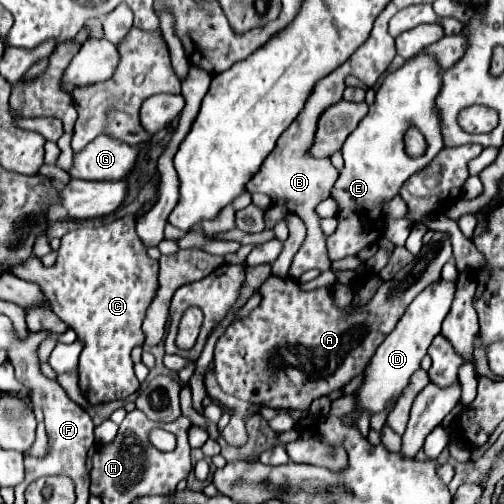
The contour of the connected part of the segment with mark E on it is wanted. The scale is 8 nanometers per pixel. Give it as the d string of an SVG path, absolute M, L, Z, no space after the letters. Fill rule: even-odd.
M419 52L399 70L387 74L383 84L379 86L375 102L369 106L367 116L359 122L355 132L349 134L341 148L345 168L341 170L331 190L331 196L339 202L339 228L327 238L327 250L331 254L331 260L355 256L365 246L375 244L383 236L385 228L385 218L381 218L381 202L397 196L401 184L415 172L423 170L443 150L441 114L435 106L441 86L441 66L431 52ZM407 124L417 126L427 138L427 152L417 160L405 154L403 134L407 130Z

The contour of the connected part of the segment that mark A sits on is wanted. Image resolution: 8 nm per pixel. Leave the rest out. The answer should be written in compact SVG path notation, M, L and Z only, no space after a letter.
M435 232L431 242L421 248L421 252L415 256L411 264L405 266L405 270L397 272L389 282L383 282L379 290L375 292L375 298L371 298L365 306L345 306L339 308L333 300L331 288L317 288L311 292L299 290L299 282L293 278L277 278L269 276L259 288L263 300L261 304L243 320L237 320L227 326L227 330L221 334L221 338L215 344L215 362L213 370L205 376L207 394L215 398L221 406L233 410L231 422L223 428L223 436L229 444L241 446L247 440L245 434L245 418L249 414L257 414L261 406L267 408L283 408L283 410L303 410L307 412L311 402L327 396L335 390L341 390L347 382L351 382L363 368L367 366L367 360L375 354L375 348L387 338L387 334L395 328L399 318L405 314L407 306L415 300L419 292L423 292L427 286L441 280L441 268L447 260L451 260L451 242L449 236L443 232Z

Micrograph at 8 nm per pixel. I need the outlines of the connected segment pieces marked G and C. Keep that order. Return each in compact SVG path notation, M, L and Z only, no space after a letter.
M103 132L83 152L75 154L69 174L83 180L123 180L135 168L137 156L139 148Z
M127 214L107 226L99 228L77 228L67 232L61 238L57 252L57 262L51 268L43 268L39 258L27 260L19 268L13 268L13 274L31 280L43 288L51 310L75 330L77 340L83 342L83 352L79 358L79 386L85 392L91 404L105 404L111 400L125 400L133 392L139 390L139 380L133 372L131 350L135 346L143 346L143 316L147 312L147 304L151 304L151 296L155 296L157 288L157 260L147 256L145 244L139 240L135 232L135 216Z

